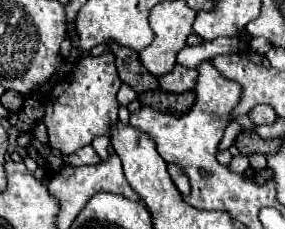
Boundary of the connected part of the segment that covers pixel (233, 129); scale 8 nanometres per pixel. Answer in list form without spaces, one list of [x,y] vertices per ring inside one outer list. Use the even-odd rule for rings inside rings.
[[[233,120],[233,122],[227,126],[227,130],[225,130],[225,136],[223,136],[223,142],[221,142],[221,150],[229,148],[229,146],[235,142],[235,138],[239,136],[239,132],[241,132],[241,130],[243,130],[243,128],[241,128],[241,124]]]

